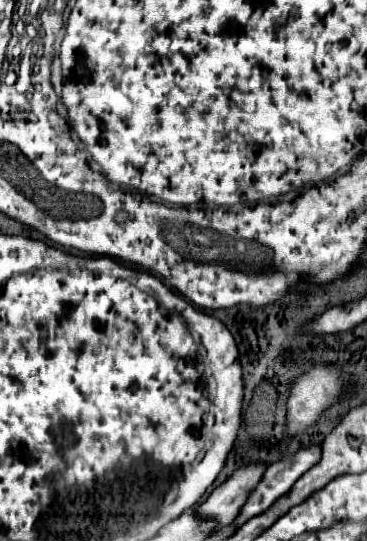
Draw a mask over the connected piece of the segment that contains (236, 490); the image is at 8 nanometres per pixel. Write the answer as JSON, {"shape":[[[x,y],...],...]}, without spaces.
{"shape":[[[250,463],[240,467],[228,477],[220,487],[212,491],[212,495],[198,507],[200,517],[212,517],[218,525],[228,525],[242,511],[248,495],[262,481],[266,471],[264,463]]]}

